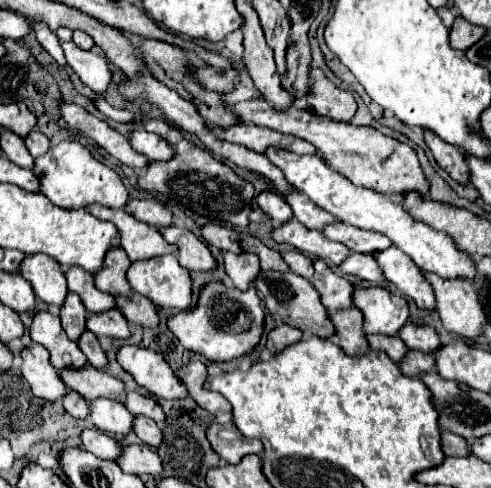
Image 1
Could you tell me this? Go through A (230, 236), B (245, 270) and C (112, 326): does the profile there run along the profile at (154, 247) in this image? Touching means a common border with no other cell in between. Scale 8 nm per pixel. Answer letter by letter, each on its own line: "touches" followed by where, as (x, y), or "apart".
A: apart
B: apart
C: apart

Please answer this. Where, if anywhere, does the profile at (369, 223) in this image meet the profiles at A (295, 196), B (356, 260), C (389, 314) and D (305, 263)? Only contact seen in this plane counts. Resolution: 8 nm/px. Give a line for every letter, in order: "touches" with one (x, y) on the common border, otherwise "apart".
A: touches (316, 203)
B: apart
C: apart
D: apart

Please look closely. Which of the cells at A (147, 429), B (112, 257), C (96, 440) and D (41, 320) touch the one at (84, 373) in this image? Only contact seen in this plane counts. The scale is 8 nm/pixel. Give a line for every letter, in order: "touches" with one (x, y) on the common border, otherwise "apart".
A: apart
B: apart
C: apart
D: touches (74, 367)

